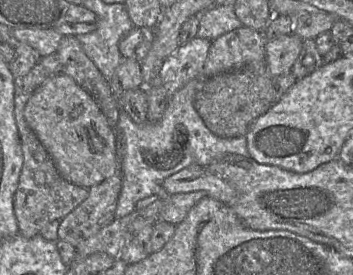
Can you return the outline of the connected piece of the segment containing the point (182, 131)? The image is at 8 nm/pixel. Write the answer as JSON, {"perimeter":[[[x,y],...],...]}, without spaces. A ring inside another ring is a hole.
{"perimeter":[[[189,81],[169,100],[161,120],[155,123],[146,121],[136,124],[129,114],[120,109],[116,133],[123,144],[123,157],[120,163],[122,187],[119,193],[115,218],[122,218],[136,209],[136,203],[151,195],[162,195],[163,181],[180,170],[198,164],[207,167],[229,154],[248,157],[245,136],[222,138],[213,134],[205,125],[203,119],[194,107],[194,96],[200,84]],[[175,155],[181,155],[180,161],[173,167],[161,169],[157,167],[160,161],[172,161]]]}

